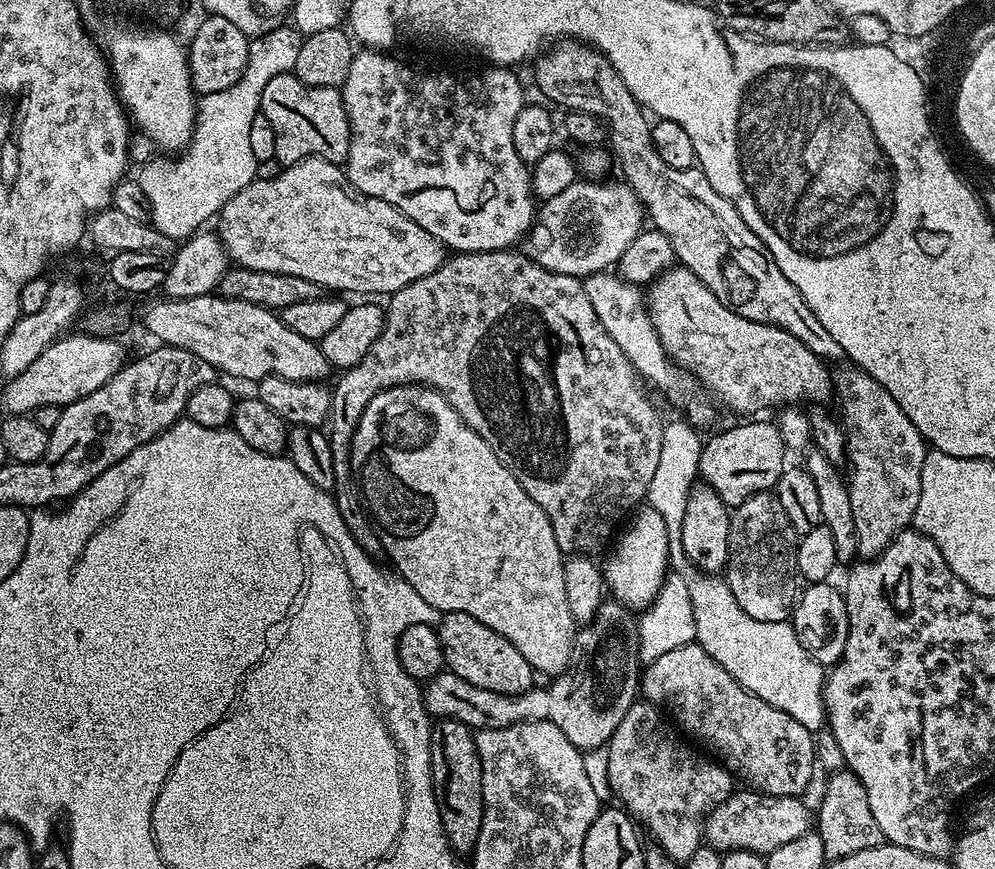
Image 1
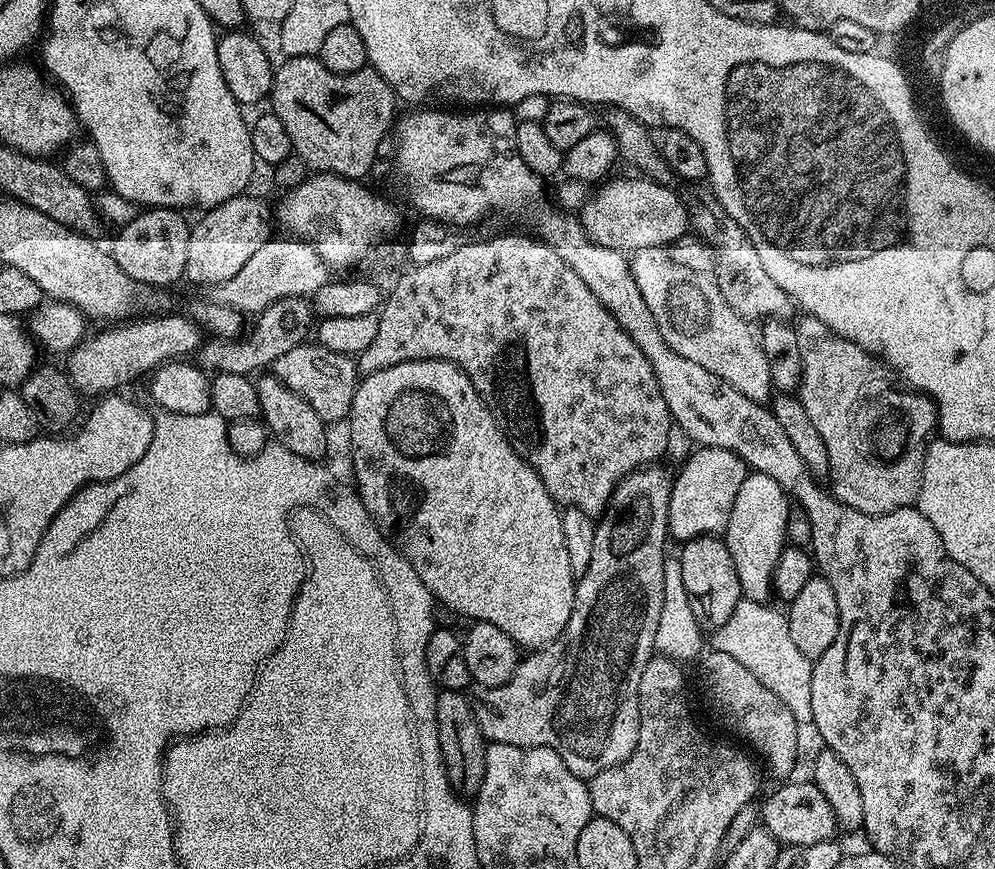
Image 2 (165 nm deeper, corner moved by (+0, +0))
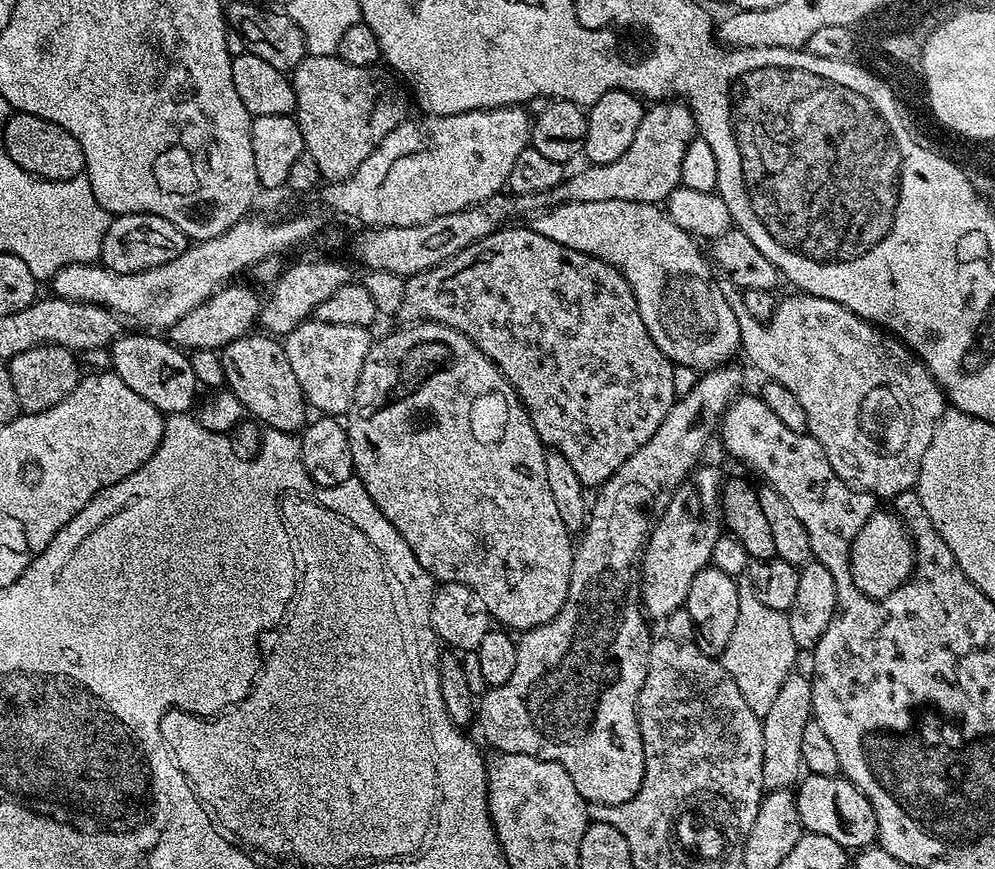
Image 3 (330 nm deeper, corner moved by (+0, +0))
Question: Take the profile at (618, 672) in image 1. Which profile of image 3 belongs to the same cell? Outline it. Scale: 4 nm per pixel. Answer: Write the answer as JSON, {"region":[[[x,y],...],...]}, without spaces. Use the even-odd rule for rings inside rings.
{"region":[[[721,366],[705,371],[701,375],[704,377],[685,396],[683,393],[672,403],[670,414],[666,414],[666,418],[662,418],[662,426],[658,426],[658,430],[654,430],[654,438],[650,438],[650,442],[646,442],[646,446],[642,446],[637,452],[630,454],[630,458],[626,458],[626,462],[622,462],[622,466],[618,466],[616,473],[605,484],[599,485],[597,492],[600,493],[597,494],[596,500],[594,496],[591,501],[587,525],[572,553],[570,590],[562,610],[558,610],[558,614],[550,622],[546,622],[537,628],[531,628],[519,637],[516,645],[518,662],[514,666],[514,674],[510,674],[510,678],[505,684],[489,687],[478,700],[478,724],[480,720],[480,728],[484,731],[485,738],[493,744],[491,747],[495,751],[509,752],[510,754],[530,754],[534,758],[558,762],[558,766],[562,766],[566,770],[566,774],[570,774],[570,782],[574,782],[578,794],[582,794],[582,798],[588,804],[625,804],[630,802],[630,798],[634,798],[634,794],[638,794],[638,790],[642,786],[644,751],[642,750],[642,734],[638,726],[636,703],[640,697],[642,682],[646,682],[646,666],[650,658],[650,646],[654,636],[653,633],[648,633],[649,621],[646,619],[646,613],[640,603],[640,562],[644,559],[644,548],[648,544],[650,534],[654,530],[658,518],[666,510],[670,498],[676,493],[676,487],[683,484],[688,479],[692,469],[701,463],[700,455],[703,454],[708,439],[711,436],[713,439],[720,419],[724,417],[724,411],[737,396],[741,395],[743,388],[740,387],[744,384],[744,376],[738,369],[732,367]]]}

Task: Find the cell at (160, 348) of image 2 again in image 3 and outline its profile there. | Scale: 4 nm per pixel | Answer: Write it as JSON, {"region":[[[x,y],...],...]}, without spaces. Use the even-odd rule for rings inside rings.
{"region":[[[229,282],[220,288],[202,306],[190,310],[183,318],[178,318],[174,326],[167,329],[167,339],[181,350],[210,350],[215,352],[230,342],[249,335],[257,327],[262,296],[255,292],[255,287],[247,288],[241,282]]]}

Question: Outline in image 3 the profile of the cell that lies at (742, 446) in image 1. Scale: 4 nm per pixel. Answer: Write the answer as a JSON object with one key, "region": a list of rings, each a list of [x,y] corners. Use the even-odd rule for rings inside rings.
{"region":[[[704,467],[693,468],[688,479],[676,487],[644,548],[644,559],[640,562],[640,603],[653,621],[667,621],[674,610],[687,605],[690,582],[694,582],[698,570],[712,564],[714,546],[722,535],[722,477],[718,469]]]}

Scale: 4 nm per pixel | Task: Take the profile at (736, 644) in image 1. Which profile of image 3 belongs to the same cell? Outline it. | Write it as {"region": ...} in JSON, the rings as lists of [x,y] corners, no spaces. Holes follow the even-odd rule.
{"region":[[[747,578],[741,579],[738,583],[738,622],[734,622],[734,634],[730,634],[730,642],[726,642],[722,663],[730,678],[738,682],[746,706],[750,706],[756,716],[762,718],[766,710],[770,710],[774,698],[778,698],[778,690],[782,690],[786,678],[793,675],[792,663],[796,655],[798,649],[790,635],[787,615],[770,610],[770,606],[754,598],[754,586],[750,586]]]}

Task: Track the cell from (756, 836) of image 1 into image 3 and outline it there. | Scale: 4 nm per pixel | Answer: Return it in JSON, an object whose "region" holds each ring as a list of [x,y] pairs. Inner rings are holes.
{"region":[[[805,775],[799,781],[794,795],[798,806],[798,818],[805,832],[826,834],[849,850],[863,850],[877,843],[878,822],[874,806],[870,806],[868,796],[859,792],[843,775]]]}

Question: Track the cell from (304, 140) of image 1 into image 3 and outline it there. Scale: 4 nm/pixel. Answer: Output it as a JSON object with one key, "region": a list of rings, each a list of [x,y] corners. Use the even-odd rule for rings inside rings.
{"region":[[[308,54],[292,69],[290,79],[296,95],[294,119],[304,139],[304,150],[318,161],[318,170],[325,181],[350,178],[374,154],[382,138],[409,115],[410,100],[405,89],[388,76],[376,68],[350,66],[350,62],[337,55]]]}

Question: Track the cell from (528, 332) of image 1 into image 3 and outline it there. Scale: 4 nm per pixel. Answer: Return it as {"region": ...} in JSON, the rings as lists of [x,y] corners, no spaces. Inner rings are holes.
{"region":[[[501,226],[496,229],[492,235],[482,238],[478,242],[474,242],[470,246],[466,246],[466,250],[462,250],[458,254],[454,254],[448,260],[442,261],[438,266],[427,268],[424,272],[419,272],[413,276],[407,277],[404,281],[404,293],[402,294],[402,306],[400,307],[399,319],[404,322],[423,322],[432,320],[435,324],[445,324],[454,330],[458,330],[462,334],[466,334],[466,338],[470,338],[470,342],[474,342],[474,346],[478,346],[478,350],[482,350],[482,354],[486,354],[486,358],[490,358],[498,366],[498,370],[510,382],[510,386],[520,395],[521,402],[524,403],[524,409],[528,412],[530,422],[534,426],[534,430],[538,434],[538,438],[551,451],[562,454],[562,458],[566,458],[566,462],[570,462],[570,466],[574,466],[574,474],[578,474],[578,478],[586,486],[599,486],[605,484],[611,476],[618,470],[618,466],[622,466],[622,462],[626,462],[626,458],[630,458],[630,454],[634,454],[642,446],[646,446],[646,442],[650,442],[650,438],[654,438],[654,430],[658,430],[658,426],[662,426],[662,418],[666,418],[666,414],[670,414],[670,406],[678,399],[678,391],[676,392],[676,372],[672,361],[666,358],[666,354],[662,354],[662,350],[658,350],[658,346],[654,346],[654,338],[650,338],[650,334],[646,330],[646,322],[642,322],[642,314],[638,314],[638,302],[634,298],[634,294],[630,290],[630,286],[626,282],[626,278],[612,264],[607,264],[605,260],[599,260],[593,256],[588,256],[585,252],[578,250],[570,250],[566,246],[558,246],[558,242],[550,242],[550,238],[546,238],[542,234],[535,232],[531,226],[524,228],[512,228],[513,226]]]}

